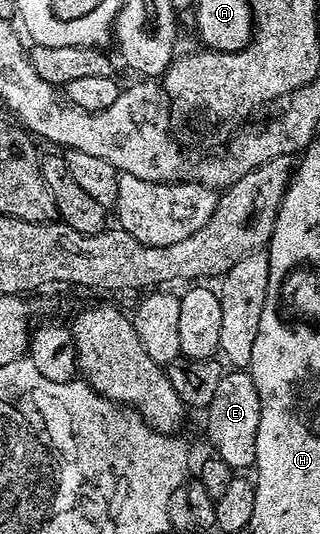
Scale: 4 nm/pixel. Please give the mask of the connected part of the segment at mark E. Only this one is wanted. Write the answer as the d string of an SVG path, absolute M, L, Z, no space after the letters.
M230 370L223 375L220 387L216 389L216 398L212 398L209 408L205 409L206 432L210 435L213 455L228 462L235 470L254 468L256 458L256 430L260 430L260 398L256 382L249 371Z

